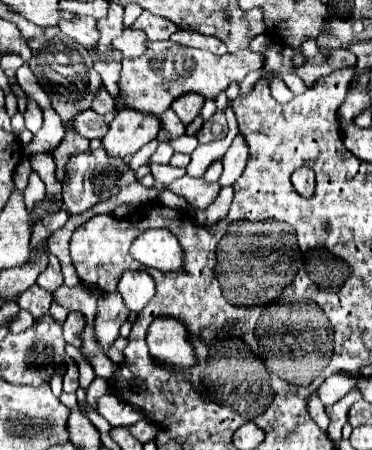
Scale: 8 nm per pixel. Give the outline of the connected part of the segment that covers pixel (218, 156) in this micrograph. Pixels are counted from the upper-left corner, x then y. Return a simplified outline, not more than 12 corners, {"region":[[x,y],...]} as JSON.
{"region":[[226,108],[228,136],[200,144],[188,164],[188,176],[202,178],[208,166],[228,152],[238,134],[232,108]]}

